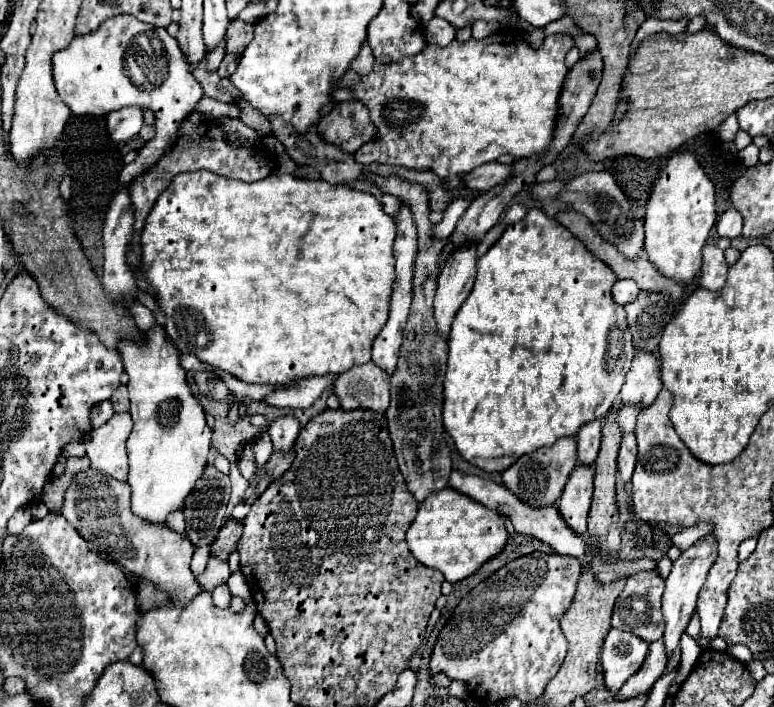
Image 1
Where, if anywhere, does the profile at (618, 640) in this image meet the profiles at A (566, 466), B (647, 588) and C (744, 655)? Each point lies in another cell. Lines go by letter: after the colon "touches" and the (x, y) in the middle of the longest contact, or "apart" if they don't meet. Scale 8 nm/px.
A: apart
B: touches (631, 633)
C: apart

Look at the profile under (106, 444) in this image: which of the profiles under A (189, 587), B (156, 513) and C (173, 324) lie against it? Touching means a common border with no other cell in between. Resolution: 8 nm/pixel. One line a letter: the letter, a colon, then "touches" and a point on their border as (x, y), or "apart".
A: touches (107, 476)
B: touches (126, 445)
C: apart

